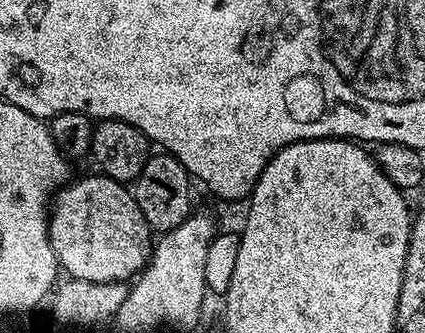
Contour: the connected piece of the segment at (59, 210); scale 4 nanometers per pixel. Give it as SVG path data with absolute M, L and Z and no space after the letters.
M101 172L93 173L87 178L75 177L55 193L48 214L50 246L69 277L89 282L133 279L150 257L152 231L125 185Z

